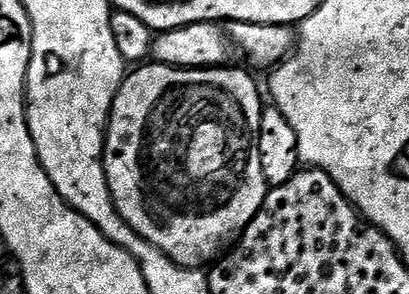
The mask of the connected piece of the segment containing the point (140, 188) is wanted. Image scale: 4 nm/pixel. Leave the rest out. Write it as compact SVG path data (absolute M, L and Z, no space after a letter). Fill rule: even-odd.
M155 61L145 62L125 74L122 85L112 102L108 118L108 134L104 136L104 168L106 181L118 213L146 241L150 241L162 253L166 253L180 267L207 268L221 258L254 221L262 209L264 198L270 190L262 173L262 157L258 153L260 132L260 91L256 83L244 71L235 71L232 65L223 67L167 67Z

